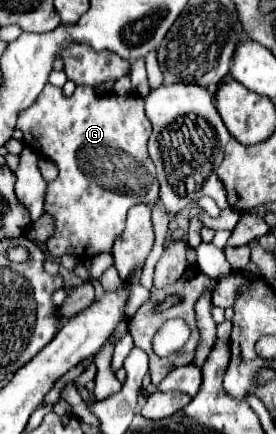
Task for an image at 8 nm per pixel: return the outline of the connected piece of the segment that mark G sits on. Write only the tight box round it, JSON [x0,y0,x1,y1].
[17,83,159,257]

